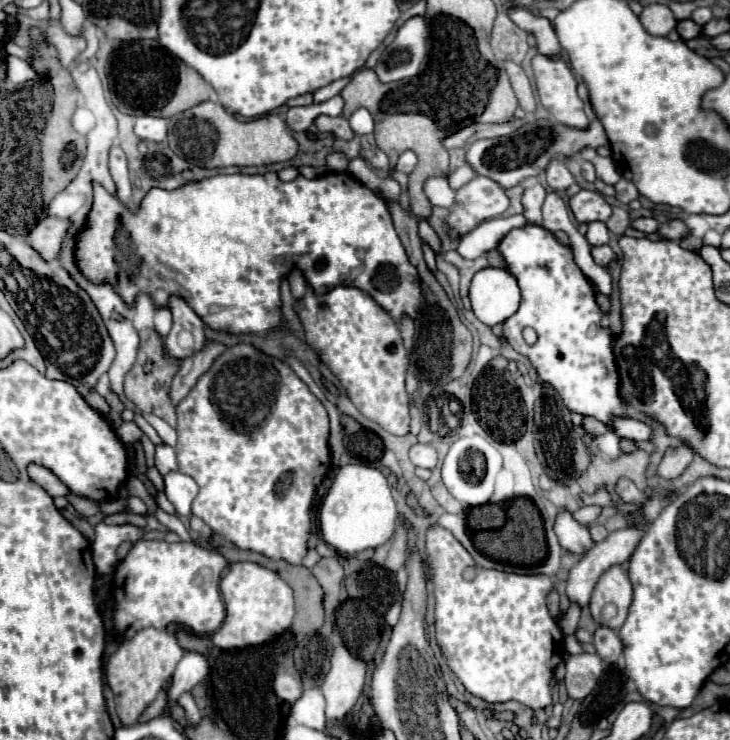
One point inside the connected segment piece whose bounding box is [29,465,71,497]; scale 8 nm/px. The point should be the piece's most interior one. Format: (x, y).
(47, 479)

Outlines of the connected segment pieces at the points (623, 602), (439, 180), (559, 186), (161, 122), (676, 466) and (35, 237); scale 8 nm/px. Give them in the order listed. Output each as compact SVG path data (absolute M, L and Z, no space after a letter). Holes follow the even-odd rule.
M611 567L599 577L591 595L589 607L595 623L609 625L609 629L619 631L619 627L625 623L631 599L633 599L633 587L627 571L623 571L621 567ZM609 607L613 607L615 611L613 617L605 617L605 611Z
M431 177L431 179L427 179L425 181L425 195L437 207L453 205L453 201L455 201L455 189L449 187L445 177Z
M553 159L547 165L547 183L549 187L553 187L555 191L565 191L571 183L573 183L573 175L569 173L569 169L565 167L563 161Z
M139 117L135 123L135 135L143 141L165 141L167 139L167 119L163 117Z
M677 443L665 451L665 457L659 463L657 473L665 479L675 479L685 471L685 467L691 463L693 457L695 457L695 453L693 453L693 449L689 449L689 445Z
M43 217L35 223L35 227L25 235L25 241L29 247L37 249L45 261L53 261L59 255L61 241L65 231L69 229L67 219L55 219L55 217Z

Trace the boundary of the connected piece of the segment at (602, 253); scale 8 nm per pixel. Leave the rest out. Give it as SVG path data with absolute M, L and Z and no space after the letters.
M609 245L593 247L593 249L591 249L591 255L593 255L595 263L597 263L597 265L603 265L603 267L607 267L607 265L611 263L611 259L613 259L613 251L611 251Z

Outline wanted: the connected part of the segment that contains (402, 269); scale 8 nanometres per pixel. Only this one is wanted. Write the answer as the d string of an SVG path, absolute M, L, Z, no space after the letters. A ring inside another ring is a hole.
M269 171L263 175L243 175L243 173L233 173L233 175L215 175L215 177L207 177L201 181L189 181L185 183L181 189L149 189L149 193L143 197L141 205L131 211L125 203L119 201L117 195L111 195L103 189L103 185L93 183L93 205L91 211L85 219L85 227L75 235L75 263L79 267L79 271L89 277L89 281L93 281L93 285L103 285L103 283L111 283L113 289L117 289L117 295L123 297L123 289L139 289L141 293L145 293L155 307L169 307L169 297L181 297L201 319L207 327L215 329L215 331L223 331L223 333L253 333L259 337L267 337L273 329L277 329L279 325L283 325L283 313L281 313L281 277L289 277L289 273L293 269L299 269L305 279L307 285L317 293L317 295L325 295L329 293L333 287L337 285L349 285L349 287L357 287L363 289L365 293L369 293L377 305L381 305L383 309L387 309L387 313L401 323L403 317L415 319L417 317L417 309L421 305L421 279L417 269L411 265L401 239L395 235L389 211L385 207L385 203L371 191L367 189L363 183L359 183L357 179L351 177L351 173L333 173L327 171L321 177L315 179L307 179L307 177L297 177L293 181L281 181L277 177L277 173ZM123 219L123 227L129 231L131 235L131 249L129 253L117 247L117 241L113 241L115 229L117 229L117 221ZM149 269L149 281L141 279L141 275L145 275Z

